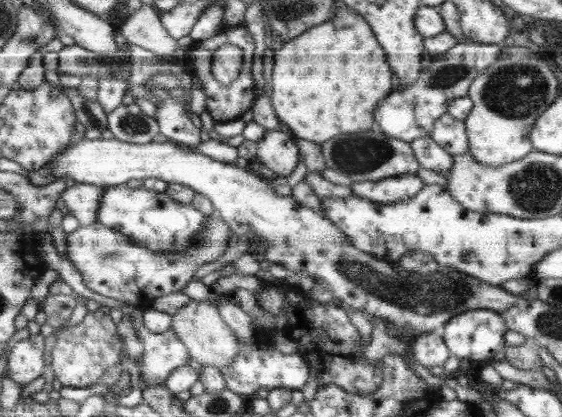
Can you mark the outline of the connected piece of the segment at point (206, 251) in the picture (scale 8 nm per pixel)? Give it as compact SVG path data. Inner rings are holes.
M215 211L197 236L197 244L183 254L163 254L137 246L125 234L112 231L96 222L79 227L67 236L68 260L81 273L84 285L106 298L133 307L149 306L157 298L182 291L198 268L222 257L229 246L231 230Z

